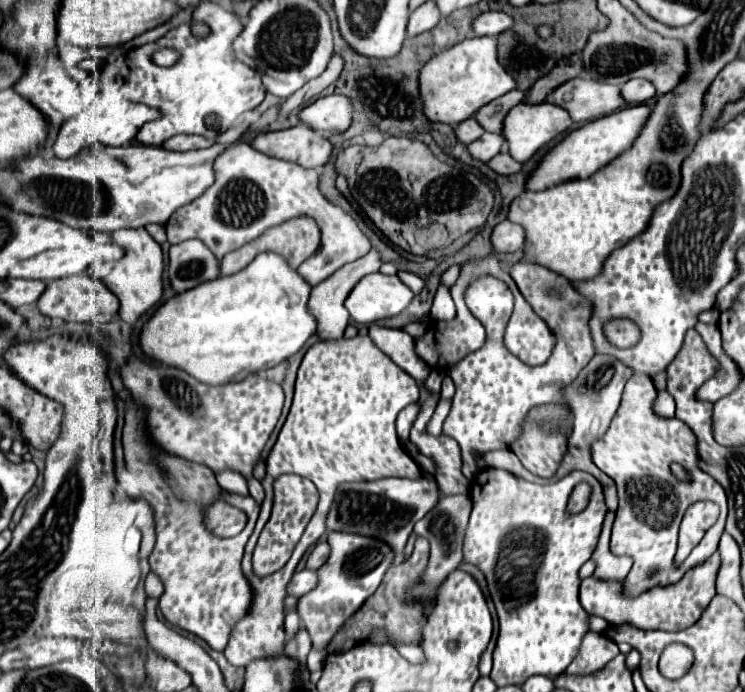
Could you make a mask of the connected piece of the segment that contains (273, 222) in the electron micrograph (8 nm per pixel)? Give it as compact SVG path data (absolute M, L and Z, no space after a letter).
M236 142L214 160L214 174L214 184L200 198L176 210L174 216L166 222L170 244L198 238L220 260L224 254L248 244L266 228L278 226L282 220L310 216L316 220L322 232L322 244L314 256L310 256L308 260L304 260L304 264L296 268L296 272L310 286L320 284L338 268L362 258L372 248L354 218L322 196L322 192L318 190L318 170L306 170L294 162L270 158L254 150L248 142Z

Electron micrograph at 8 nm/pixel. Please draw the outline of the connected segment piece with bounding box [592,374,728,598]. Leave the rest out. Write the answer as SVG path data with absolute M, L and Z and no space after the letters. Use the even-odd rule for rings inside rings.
M634 374L626 382L620 408L608 432L598 442L592 444L594 464L602 472L606 472L616 482L618 488L618 510L612 524L610 552L634 558L634 566L624 578L624 594L632 598L654 586L668 586L678 582L684 576L684 572L692 568L692 564L698 564L700 560L712 556L724 532L724 522L728 512L724 488L720 488L720 484L716 484L712 476L704 478L700 468L696 468L696 460L698 460L696 438L692 436L690 428L676 418L664 420L654 414L652 410L654 398L656 398L656 388L652 378L645 374ZM672 462L678 462L688 472L690 476L688 482L678 480L672 474L670 470ZM698 500L716 502L722 508L720 518L714 526L706 530L704 538L690 552L690 556L680 566L676 566L674 554L676 554L680 520L688 510L688 506ZM654 568L658 568L658 574L650 576L650 570Z

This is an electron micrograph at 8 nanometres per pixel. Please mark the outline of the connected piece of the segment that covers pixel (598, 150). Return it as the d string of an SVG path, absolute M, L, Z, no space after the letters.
M646 104L642 106L630 106L624 110L614 112L612 116L604 116L598 120L592 120L576 130L572 130L568 136L564 136L556 146L552 146L536 164L536 168L530 172L526 180L526 190L546 190L556 184L562 184L572 178L588 178L598 168L608 164L612 158L616 158L620 152L630 148L632 140L636 138L636 132L644 126L644 120L648 118L650 108Z

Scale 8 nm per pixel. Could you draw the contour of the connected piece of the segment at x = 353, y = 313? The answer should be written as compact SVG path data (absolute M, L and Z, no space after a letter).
M374 272L366 274L352 288L344 306L354 322L374 324L382 318L400 314L412 298L412 290L398 276L384 276Z

